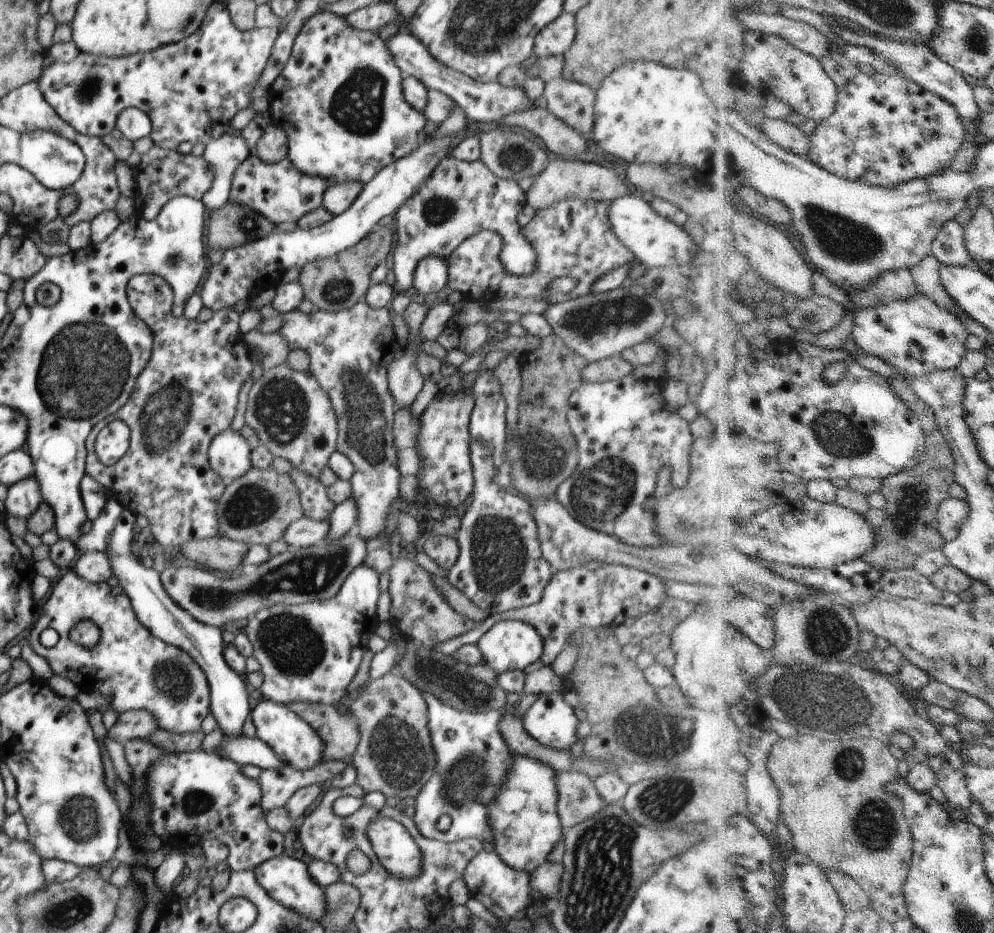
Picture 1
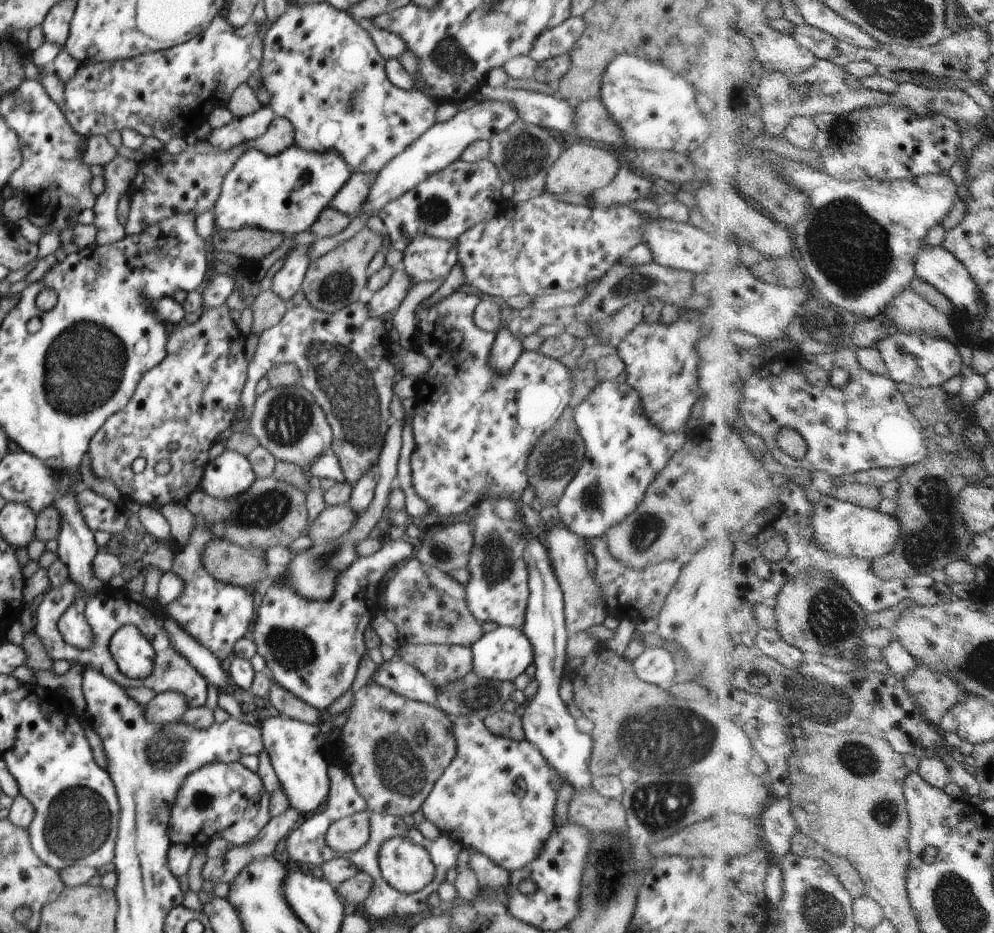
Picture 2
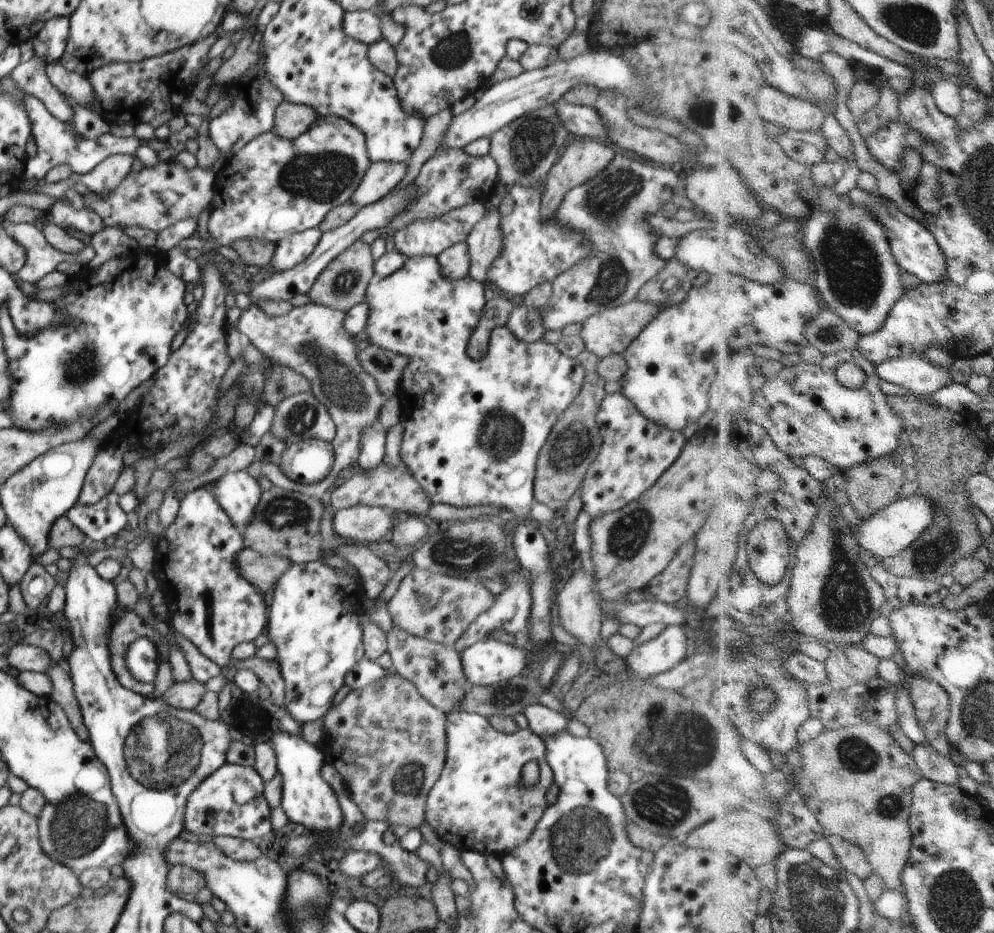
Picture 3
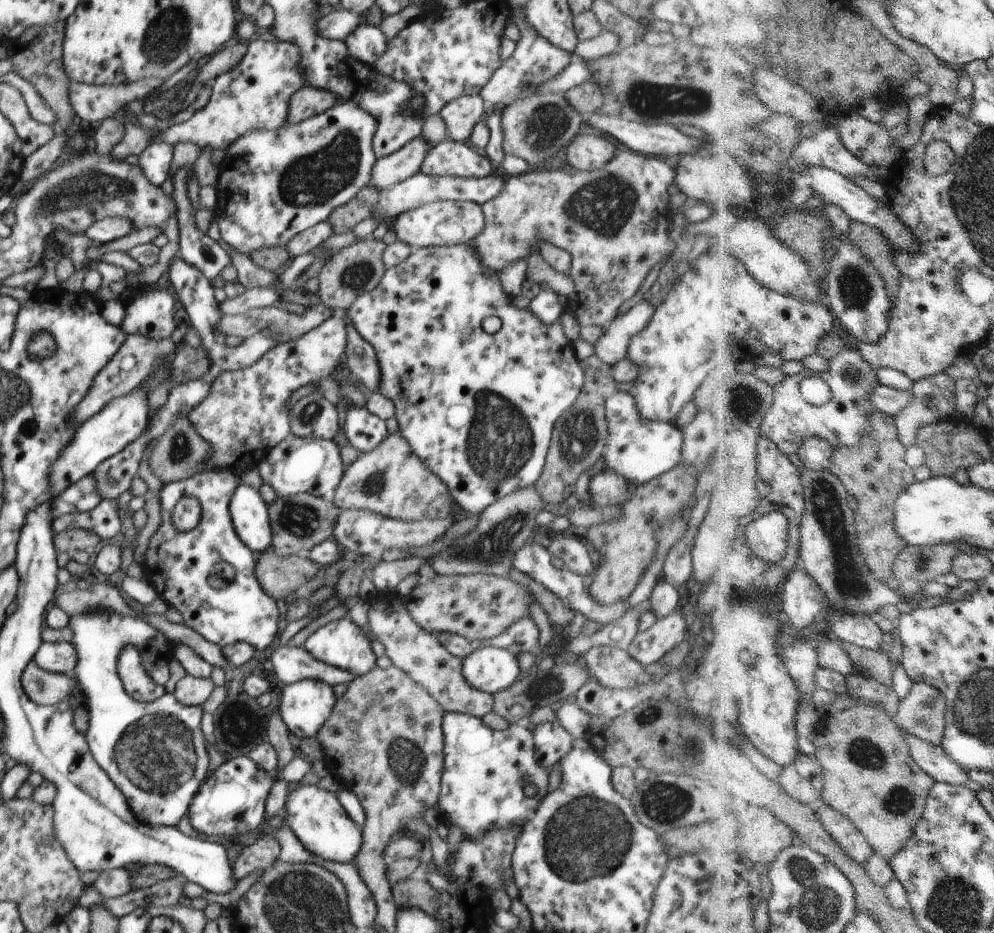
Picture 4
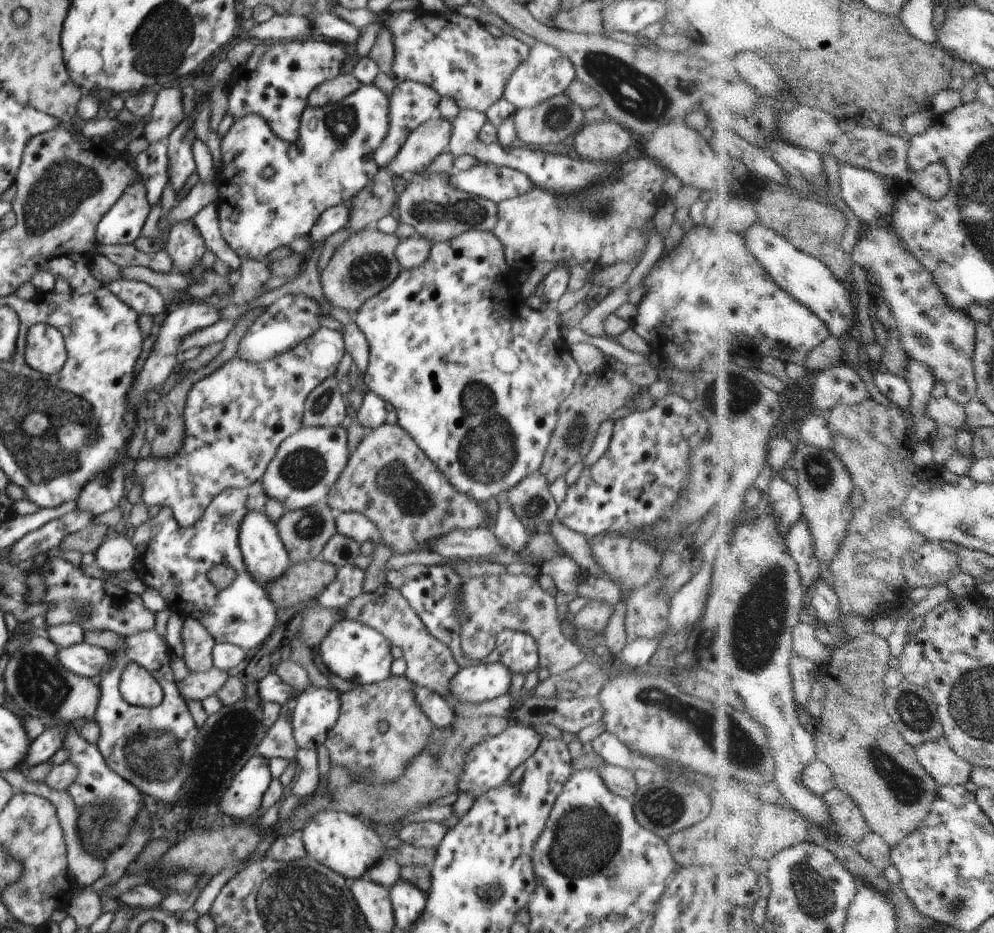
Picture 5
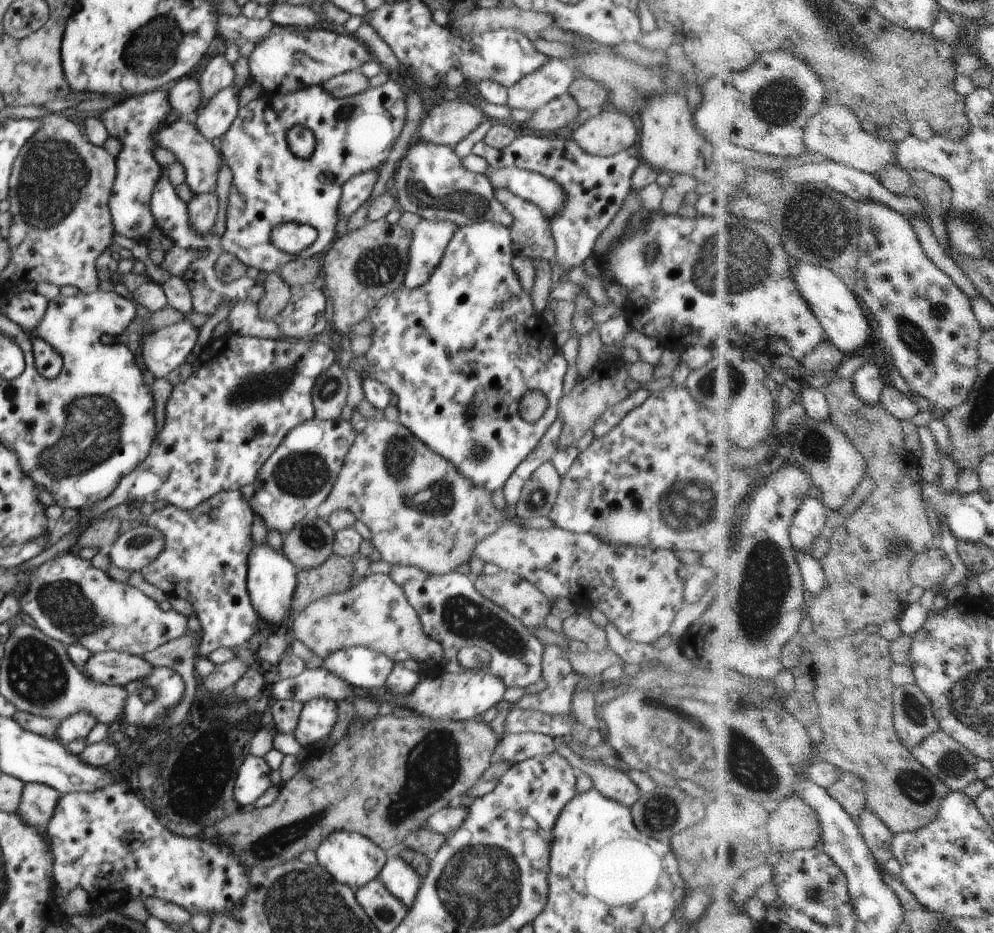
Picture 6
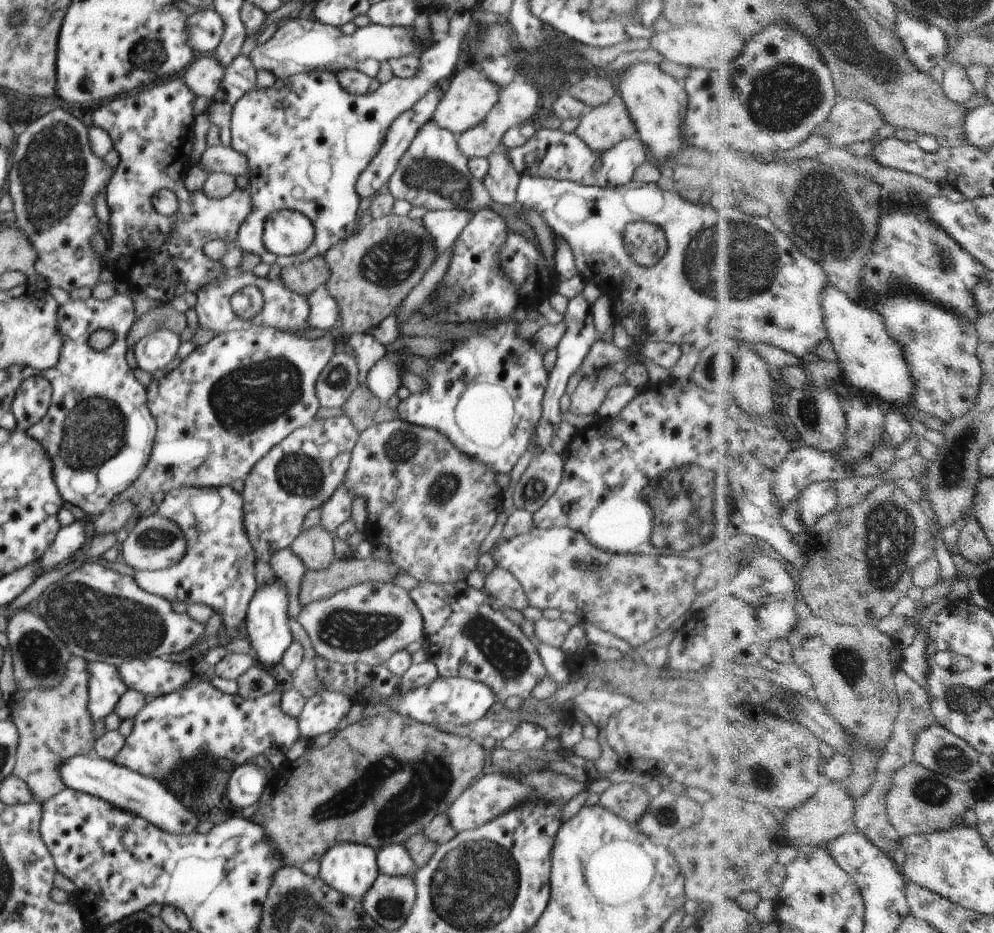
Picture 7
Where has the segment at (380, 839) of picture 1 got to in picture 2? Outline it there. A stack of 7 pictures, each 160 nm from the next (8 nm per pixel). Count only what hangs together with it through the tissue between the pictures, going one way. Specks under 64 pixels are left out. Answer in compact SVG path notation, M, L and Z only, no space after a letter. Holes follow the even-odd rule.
M394 836L377 849L381 876L397 892L416 893L432 882L435 867L420 844Z

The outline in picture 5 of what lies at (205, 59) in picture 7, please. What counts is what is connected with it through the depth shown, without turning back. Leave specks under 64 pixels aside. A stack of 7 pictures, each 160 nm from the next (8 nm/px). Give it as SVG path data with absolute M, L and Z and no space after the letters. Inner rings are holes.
M176 87L160 89L153 104L151 120L145 125L142 137L150 143L158 141L164 143L184 117L182 90Z

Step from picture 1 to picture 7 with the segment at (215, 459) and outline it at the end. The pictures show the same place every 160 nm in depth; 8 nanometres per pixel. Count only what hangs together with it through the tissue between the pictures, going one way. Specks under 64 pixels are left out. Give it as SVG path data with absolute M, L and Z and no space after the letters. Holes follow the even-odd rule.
M275 578L275 582L258 587L250 601L246 616L246 632L255 654L255 660L262 667L272 670L281 662L286 649L292 644L293 638L288 626L289 600L285 585Z

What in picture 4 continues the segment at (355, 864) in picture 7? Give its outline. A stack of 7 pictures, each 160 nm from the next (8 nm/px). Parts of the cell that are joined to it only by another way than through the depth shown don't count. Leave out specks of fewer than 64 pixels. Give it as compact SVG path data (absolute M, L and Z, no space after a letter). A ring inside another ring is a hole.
M316 785L297 789L287 798L285 806L288 822L298 840L312 855L331 863L352 863L363 845L360 826L350 819L338 798Z

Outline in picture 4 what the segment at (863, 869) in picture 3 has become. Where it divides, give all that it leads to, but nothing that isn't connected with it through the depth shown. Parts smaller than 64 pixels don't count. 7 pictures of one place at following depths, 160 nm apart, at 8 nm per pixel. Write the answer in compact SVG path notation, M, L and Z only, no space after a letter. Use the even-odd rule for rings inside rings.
M828 802L822 808L820 817L826 828L847 848L852 857L866 865L874 850L867 834L847 814L834 809Z

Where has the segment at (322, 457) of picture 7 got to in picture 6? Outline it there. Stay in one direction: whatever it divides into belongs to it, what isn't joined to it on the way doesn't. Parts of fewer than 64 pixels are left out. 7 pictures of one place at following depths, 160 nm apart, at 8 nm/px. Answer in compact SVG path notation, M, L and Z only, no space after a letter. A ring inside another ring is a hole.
M342 418L332 420L310 419L288 432L272 456L269 456L269 459L258 469L253 482L255 491L249 500L255 516L259 516L269 532L278 531L283 537L287 537L288 533L306 518L306 515L312 514L317 506L326 500L357 434L358 432L356 432L351 421Z

